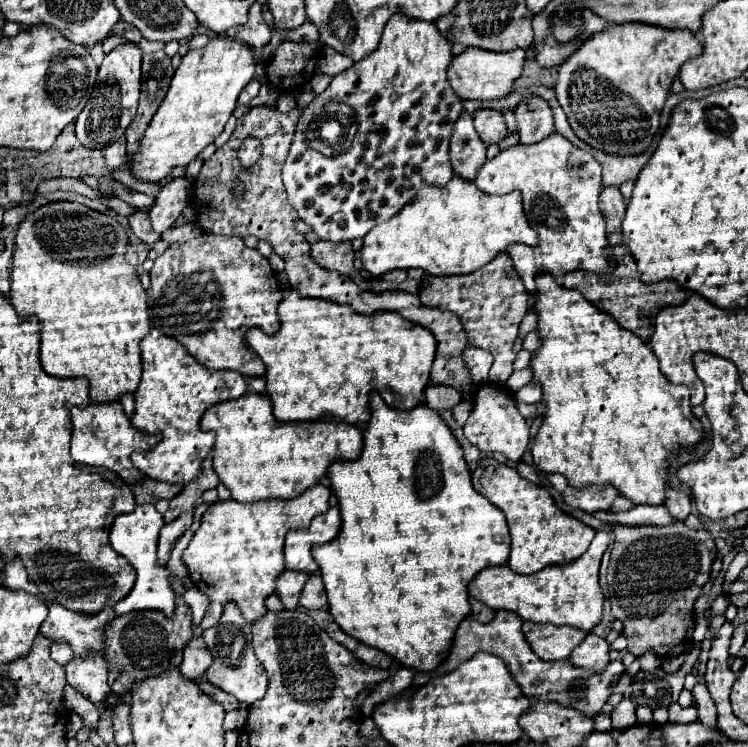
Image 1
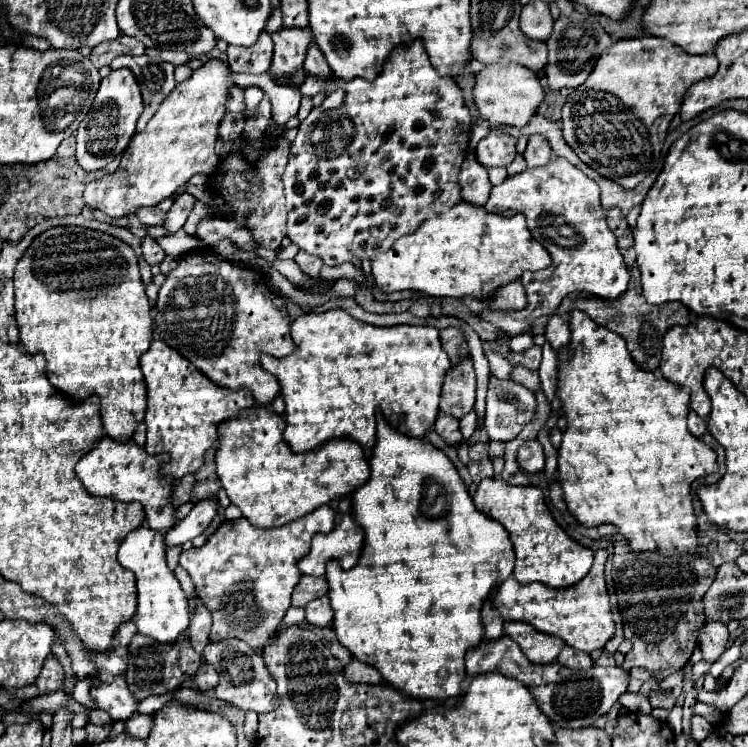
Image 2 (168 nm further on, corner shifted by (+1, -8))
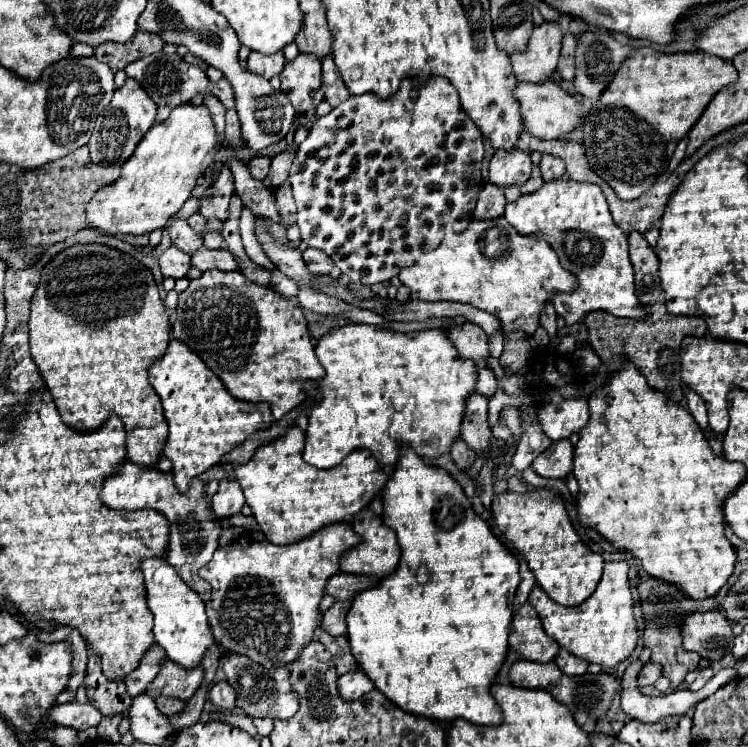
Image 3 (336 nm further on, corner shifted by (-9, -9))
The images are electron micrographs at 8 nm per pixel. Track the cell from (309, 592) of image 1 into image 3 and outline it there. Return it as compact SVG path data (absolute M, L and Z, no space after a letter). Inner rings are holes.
M334 601L334 605L322 615L322 629L330 635L346 633L346 613L350 609L350 601Z

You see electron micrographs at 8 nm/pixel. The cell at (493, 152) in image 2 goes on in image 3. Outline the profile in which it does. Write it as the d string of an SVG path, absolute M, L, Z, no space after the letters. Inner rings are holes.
M496 149L490 159L490 181L494 185L522 185L532 171L530 155L522 149Z

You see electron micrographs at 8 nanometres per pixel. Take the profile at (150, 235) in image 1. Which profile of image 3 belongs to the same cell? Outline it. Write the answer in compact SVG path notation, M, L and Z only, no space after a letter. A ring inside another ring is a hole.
M174 245L168 247L160 259L160 269L162 269L162 275L164 277L172 277L172 279L180 279L180 277L186 277L188 269L190 269L190 257L186 253L180 253L180 249L176 249Z

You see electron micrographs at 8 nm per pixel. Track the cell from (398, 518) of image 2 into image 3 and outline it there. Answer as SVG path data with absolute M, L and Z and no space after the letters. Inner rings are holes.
M410 447L400 449L396 469L394 469L392 477L388 479L388 483L382 491L382 499L384 499L382 521L390 529L396 531L396 539L398 539L402 553L400 553L398 567L390 575L382 577L378 581L378 585L356 593L356 597L352 599L352 607L348 611L348 641L352 647L352 655L356 657L360 669L374 681L376 689L380 689L392 703L396 703L400 709L404 709L408 713L424 715L424 717L436 719L436 721L452 721L452 719L462 717L462 719L476 723L476 725L498 725L502 721L502 715L500 715L496 701L490 695L490 685L492 685L494 675L498 673L498 669L506 657L506 651L508 651L512 601L514 601L514 593L516 593L518 583L520 583L520 573L518 573L520 563L518 563L516 555L508 551L508 547L492 533L488 523L472 509L472 503L466 497L460 483L454 481L454 477L446 469L432 467L432 465L424 463L424 459Z

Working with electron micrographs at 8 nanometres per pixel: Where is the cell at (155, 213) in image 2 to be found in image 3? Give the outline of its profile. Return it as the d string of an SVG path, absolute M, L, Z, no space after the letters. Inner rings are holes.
M170 217L168 225L166 225L166 231L168 231L172 243L176 247L180 247L188 255L194 253L202 245L202 235L198 235L198 233L192 231L192 227L188 225L188 219Z

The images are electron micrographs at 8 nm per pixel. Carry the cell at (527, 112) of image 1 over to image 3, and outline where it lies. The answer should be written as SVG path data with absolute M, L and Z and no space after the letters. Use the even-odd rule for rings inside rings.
M542 155L542 161L540 161L540 171L542 171L542 177L544 181L550 181L550 179L558 179L564 175L564 161L560 161L560 157L552 157L552 155Z

